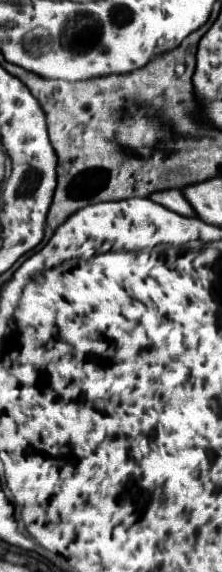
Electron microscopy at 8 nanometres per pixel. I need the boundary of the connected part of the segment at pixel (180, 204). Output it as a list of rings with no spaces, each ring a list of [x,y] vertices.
[[[156,192],[154,196],[150,196],[150,200],[162,204],[162,206],[166,206],[182,216],[192,216],[192,218],[198,216],[182,192]]]

